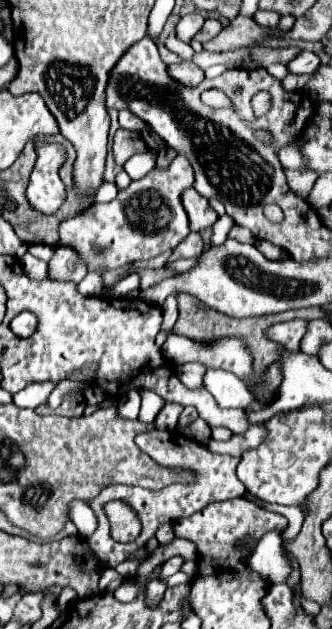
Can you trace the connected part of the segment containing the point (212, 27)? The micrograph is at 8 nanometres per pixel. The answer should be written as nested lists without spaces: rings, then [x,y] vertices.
[[[208,18],[208,20],[204,22],[204,26],[202,26],[202,30],[200,30],[200,32],[198,32],[194,38],[196,38],[198,42],[202,42],[202,44],[204,44],[204,42],[212,40],[212,38],[214,38],[214,36],[216,36],[220,30],[222,30],[220,22],[218,22],[218,20],[210,20],[210,18]]]

